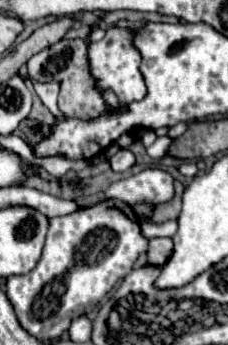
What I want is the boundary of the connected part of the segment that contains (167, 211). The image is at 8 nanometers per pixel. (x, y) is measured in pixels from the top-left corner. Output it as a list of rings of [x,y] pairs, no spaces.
[[[175,181],[175,197],[169,201],[169,203],[163,203],[163,205],[157,205],[149,217],[149,221],[153,223],[165,223],[169,219],[177,219],[179,217],[179,211],[181,211],[181,195],[183,195],[183,185],[181,181]]]

